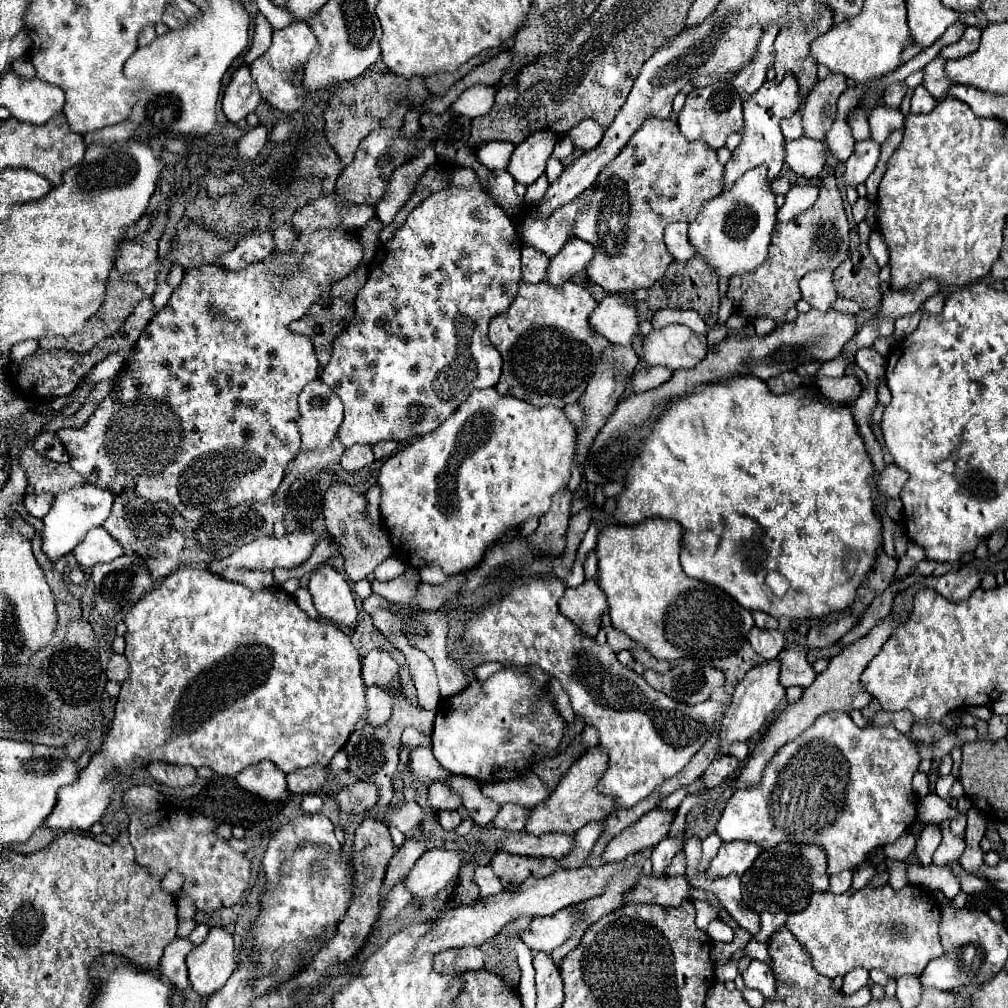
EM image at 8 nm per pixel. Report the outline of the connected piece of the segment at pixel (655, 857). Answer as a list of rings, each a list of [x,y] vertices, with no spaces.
[[[665,837],[659,845],[653,847],[653,855],[651,855],[653,877],[667,877],[667,867],[671,865],[677,851],[679,851],[679,845],[669,837]]]

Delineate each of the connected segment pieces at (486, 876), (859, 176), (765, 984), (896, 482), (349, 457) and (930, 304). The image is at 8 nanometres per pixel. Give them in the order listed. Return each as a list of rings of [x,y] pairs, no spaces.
[[[489,865],[477,867],[473,879],[479,887],[479,899],[485,899],[485,897],[491,897],[491,895],[497,895],[497,893],[505,891],[505,887],[501,885],[501,879],[493,873],[493,869]]]
[[[873,139],[859,141],[855,145],[853,155],[845,163],[845,181],[851,185],[865,183],[865,179],[873,173],[879,161],[879,153],[881,153],[881,145],[875,143]]]
[[[751,961],[751,965],[741,973],[745,987],[749,989],[757,989],[759,993],[763,993],[765,1001],[773,1001],[775,999],[775,991],[777,991],[777,983],[773,977],[773,969],[761,961]]]
[[[887,465],[881,475],[879,475],[879,489],[887,495],[887,497],[899,497],[903,485],[907,481],[907,473],[901,471],[899,467],[895,465]]]
[[[355,445],[345,449],[345,453],[341,455],[341,465],[345,471],[359,471],[367,465],[371,465],[373,459],[373,451],[369,445]]]
[[[937,293],[923,303],[923,309],[925,309],[925,313],[939,313],[943,309],[943,305],[945,305],[945,295]]]

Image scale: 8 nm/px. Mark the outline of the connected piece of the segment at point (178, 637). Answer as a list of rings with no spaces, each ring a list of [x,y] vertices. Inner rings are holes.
[[[181,567],[175,573],[171,573],[169,577],[165,577],[159,587],[145,593],[129,609],[129,613],[125,617],[125,625],[127,625],[125,657],[129,661],[131,671],[129,671],[129,677],[121,683],[121,693],[119,693],[119,699],[115,705],[115,717],[113,717],[111,729],[107,731],[103,745],[101,745],[101,751],[97,751],[91,757],[87,769],[83,769],[83,773],[75,785],[67,787],[67,789],[59,789],[59,801],[57,801],[51,817],[47,817],[47,821],[43,823],[55,835],[63,835],[69,831],[87,833],[91,829],[91,825],[95,825],[103,817],[103,813],[111,801],[113,787],[117,783],[119,773],[133,771],[133,769],[137,769],[149,761],[165,761],[165,763],[173,763],[173,765],[191,765],[195,769],[207,765],[219,775],[235,777],[245,767],[257,765],[259,761],[269,759],[283,773],[293,773],[297,769],[311,767],[311,765],[329,765],[331,757],[345,745],[345,741],[353,733],[355,725],[365,715],[365,685],[361,681],[361,657],[357,655],[355,647],[351,645],[351,639],[329,621],[309,619],[297,607],[295,599],[277,585],[253,591],[249,587],[243,587],[241,583],[229,583],[229,581],[221,579],[219,575],[213,575],[207,569]]]

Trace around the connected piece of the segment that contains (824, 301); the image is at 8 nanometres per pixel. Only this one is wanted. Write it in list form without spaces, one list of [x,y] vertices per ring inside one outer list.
[[[819,269],[819,271],[811,271],[807,273],[807,277],[801,279],[801,293],[803,299],[819,309],[819,311],[827,311],[829,305],[837,299],[837,291],[833,285],[833,271],[831,269]]]

